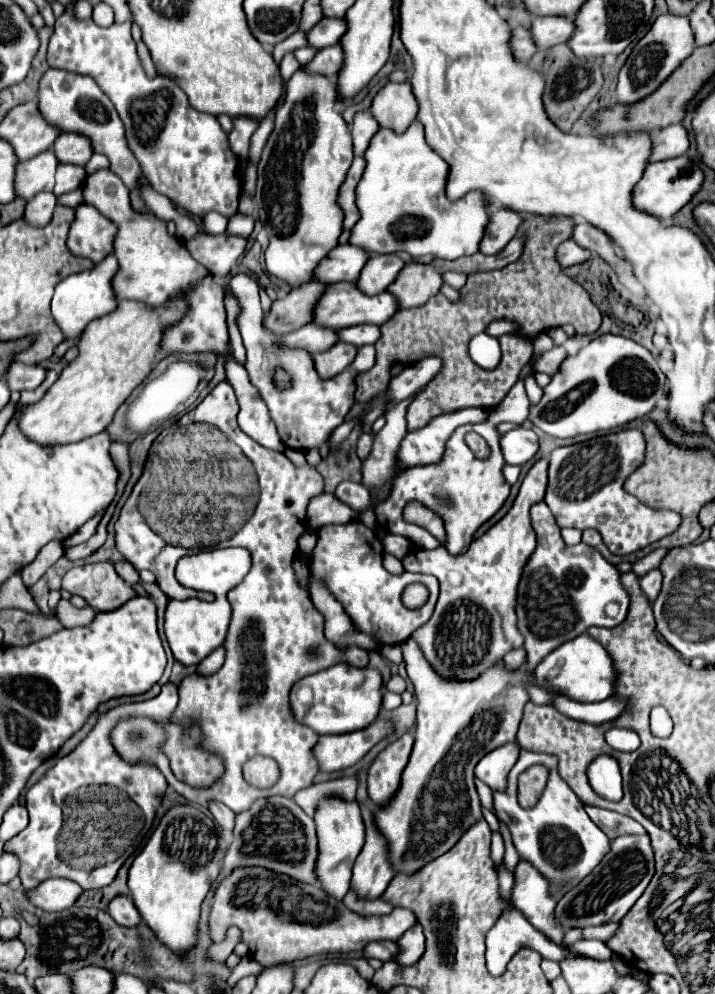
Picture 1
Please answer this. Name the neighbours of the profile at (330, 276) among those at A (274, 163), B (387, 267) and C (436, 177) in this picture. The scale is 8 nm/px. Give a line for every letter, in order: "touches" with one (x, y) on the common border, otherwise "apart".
A: touches (321, 261)
B: touches (363, 267)
C: touches (360, 247)

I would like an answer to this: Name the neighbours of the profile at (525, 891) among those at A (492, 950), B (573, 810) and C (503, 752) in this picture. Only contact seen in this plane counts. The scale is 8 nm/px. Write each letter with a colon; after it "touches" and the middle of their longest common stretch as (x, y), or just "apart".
A: touches (536, 927)
B: touches (535, 868)
C: apart

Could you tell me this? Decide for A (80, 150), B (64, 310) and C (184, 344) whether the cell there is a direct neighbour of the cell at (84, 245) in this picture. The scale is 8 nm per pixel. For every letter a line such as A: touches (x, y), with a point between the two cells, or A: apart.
A: apart
B: touches (103, 259)
C: touches (105, 218)

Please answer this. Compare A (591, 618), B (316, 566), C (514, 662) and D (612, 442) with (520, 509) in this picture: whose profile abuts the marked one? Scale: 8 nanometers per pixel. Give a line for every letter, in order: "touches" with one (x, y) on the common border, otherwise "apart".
A: touches (523, 571)
B: touches (436, 600)
C: touches (510, 650)
D: touches (547, 479)

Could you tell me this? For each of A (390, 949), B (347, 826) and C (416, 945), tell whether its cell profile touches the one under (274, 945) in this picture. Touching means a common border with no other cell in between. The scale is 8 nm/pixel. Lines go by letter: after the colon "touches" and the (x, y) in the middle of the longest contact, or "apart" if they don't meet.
A: touches (378, 940)
B: touches (327, 893)
C: touches (406, 930)

